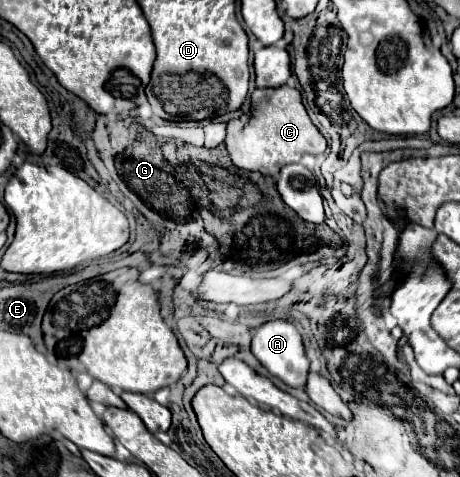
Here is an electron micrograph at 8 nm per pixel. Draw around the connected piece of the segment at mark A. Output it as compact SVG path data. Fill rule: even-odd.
M269 321L269 323L261 325L253 335L251 349L253 349L255 357L261 361L261 365L271 375L281 379L289 387L297 387L297 389L305 387L307 373L309 373L309 359L305 357L301 335L299 335L299 331L295 329L293 323L289 323L289 321Z

